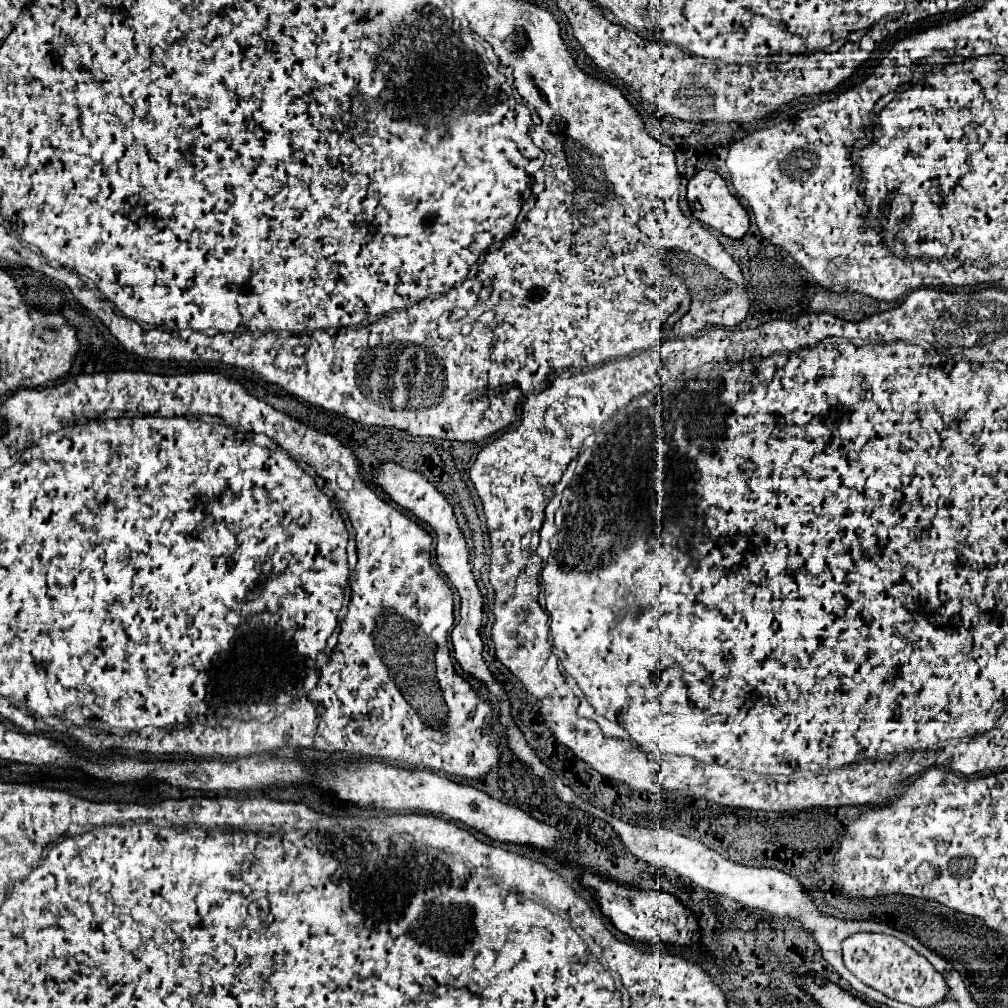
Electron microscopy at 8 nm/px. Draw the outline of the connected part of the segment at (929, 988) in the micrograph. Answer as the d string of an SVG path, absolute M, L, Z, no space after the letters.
M859 932L843 940L843 960L849 972L853 972L867 986L887 994L893 1000L911 1006L933 1006L947 998L949 986L945 978L929 966L927 958L917 954L911 946L889 934L867 934Z

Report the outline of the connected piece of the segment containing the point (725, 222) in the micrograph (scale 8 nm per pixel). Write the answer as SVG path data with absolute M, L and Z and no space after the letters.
M697 172L687 184L687 200L697 200L701 204L701 210L693 214L701 224L715 228L729 238L741 238L749 230L745 208L731 196L727 182L717 172Z

